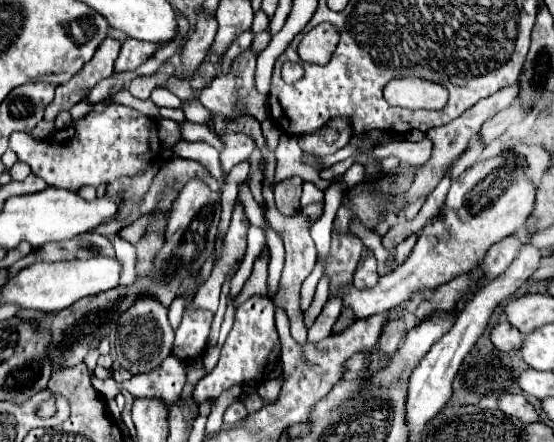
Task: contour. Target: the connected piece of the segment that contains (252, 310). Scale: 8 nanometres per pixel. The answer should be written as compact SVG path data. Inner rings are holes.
M255 295L255 297L247 299L235 311L235 323L233 323L231 333L227 335L227 341L223 343L217 367L209 375L205 375L193 389L193 397L195 397L197 403L213 401L223 391L227 391L227 389L231 389L235 385L245 387L245 385L249 385L251 381L255 381L261 375L261 369L265 369L269 355L273 353L275 345L279 343L273 317L275 317L273 301L269 297L261 297L261 295Z

